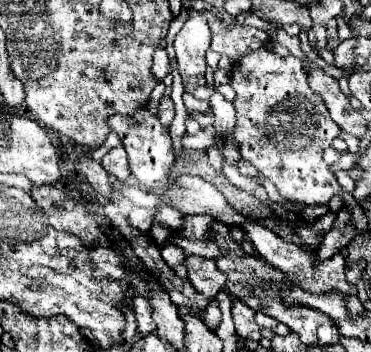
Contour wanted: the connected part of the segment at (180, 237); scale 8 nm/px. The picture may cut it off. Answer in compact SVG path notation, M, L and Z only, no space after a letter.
M183 216L181 226L173 232L171 242L185 254L197 254L203 258L221 256L223 250L209 232L209 220L211 218L207 216Z

